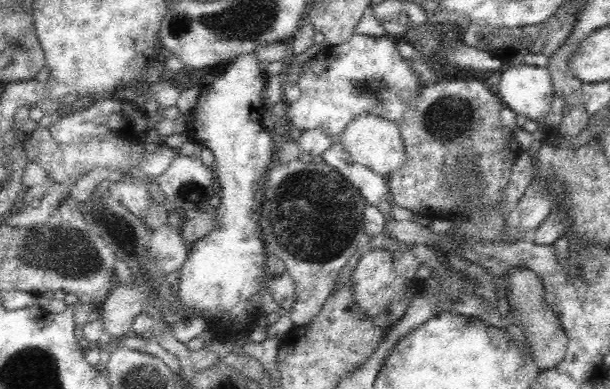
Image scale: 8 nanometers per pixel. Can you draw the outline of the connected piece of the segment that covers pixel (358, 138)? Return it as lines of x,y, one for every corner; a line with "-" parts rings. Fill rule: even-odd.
358,114
355,116
344,132
338,137
346,152
350,153
352,159
358,164
363,164
366,168
370,168
376,174
384,176
392,174
394,170
398,170
404,160
406,153
404,152
404,143
397,122
386,120
375,114

